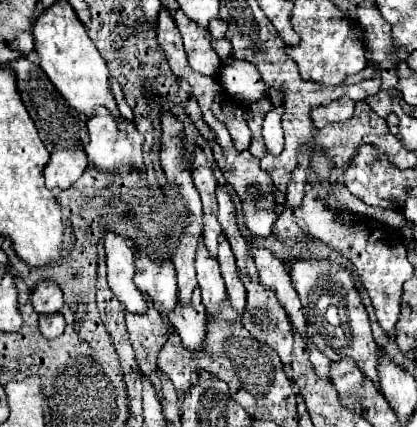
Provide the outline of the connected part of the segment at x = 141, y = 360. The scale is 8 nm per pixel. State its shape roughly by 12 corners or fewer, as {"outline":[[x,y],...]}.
{"outline":[[146,298],[144,314],[126,312],[138,366],[160,394],[156,354],[170,324]]}

